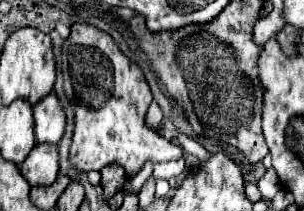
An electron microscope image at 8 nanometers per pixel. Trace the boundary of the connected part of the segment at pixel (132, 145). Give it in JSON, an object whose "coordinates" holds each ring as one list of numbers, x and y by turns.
{"coordinates":[[73,24,71,36,63,42,61,52,63,62,63,90,67,102,75,110,75,134,73,144,69,152,69,160,83,172,89,170,101,170,103,166,117,162,127,170,127,176,135,176,139,168,151,160,151,162,167,162,177,160,183,156,183,148,175,142,165,140,157,130,151,130,145,126,145,112,153,100,149,84,145,82,145,76,137,64,133,64,113,42,113,38,99,28,91,24]]}

